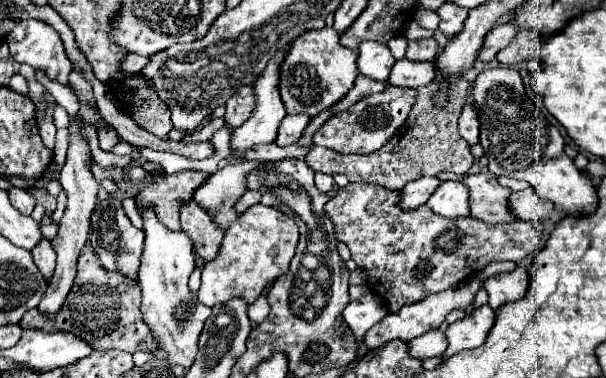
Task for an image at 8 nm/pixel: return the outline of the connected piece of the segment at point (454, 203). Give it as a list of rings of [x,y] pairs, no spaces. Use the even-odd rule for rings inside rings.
[[[447,180],[447,182],[441,182],[435,194],[427,200],[427,206],[439,216],[459,218],[459,216],[469,216],[467,200],[469,200],[467,188],[461,182]]]

